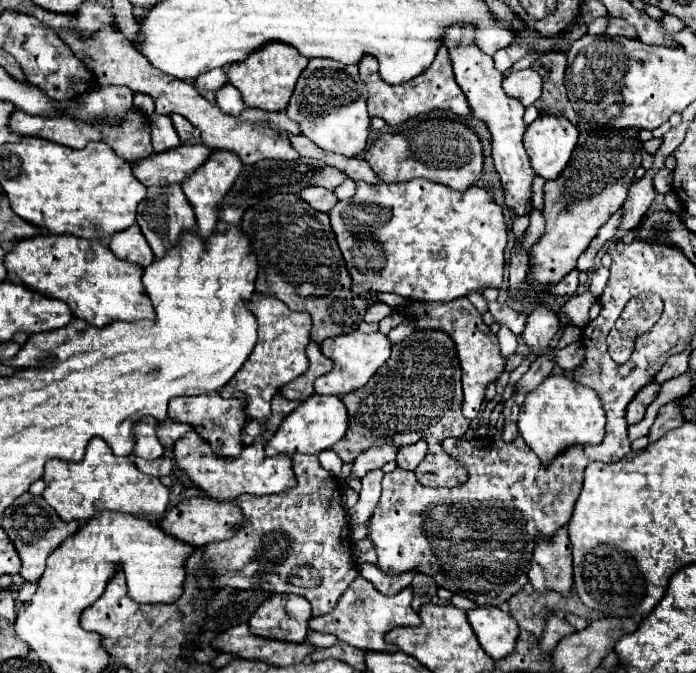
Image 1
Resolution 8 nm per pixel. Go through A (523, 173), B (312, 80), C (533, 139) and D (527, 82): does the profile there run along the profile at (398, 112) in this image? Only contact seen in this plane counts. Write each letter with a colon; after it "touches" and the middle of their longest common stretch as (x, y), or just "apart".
A: touches (456, 80)
B: touches (366, 89)
C: apart
D: apart

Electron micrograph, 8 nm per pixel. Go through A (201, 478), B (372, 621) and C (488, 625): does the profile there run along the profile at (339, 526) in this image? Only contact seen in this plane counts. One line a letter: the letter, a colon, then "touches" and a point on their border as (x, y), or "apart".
A: touches (274, 493)
B: touches (338, 602)
C: apart

